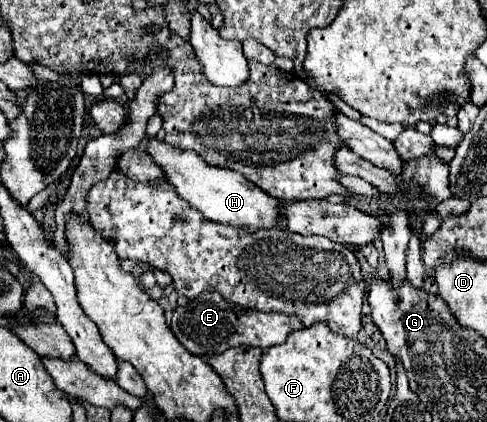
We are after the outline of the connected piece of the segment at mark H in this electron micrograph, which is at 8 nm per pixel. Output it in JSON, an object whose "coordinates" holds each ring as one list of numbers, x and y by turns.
{"coordinates":[[146,136,148,156,160,164,166,180,176,188,178,196,184,198,190,206,194,206,200,214,204,214,212,222,222,222,230,226,246,226,248,230,258,228,274,228,280,218,280,200,268,196,260,188,256,188,250,180,240,176,236,170,210,166,192,150,178,150,158,140,156,136]]}

